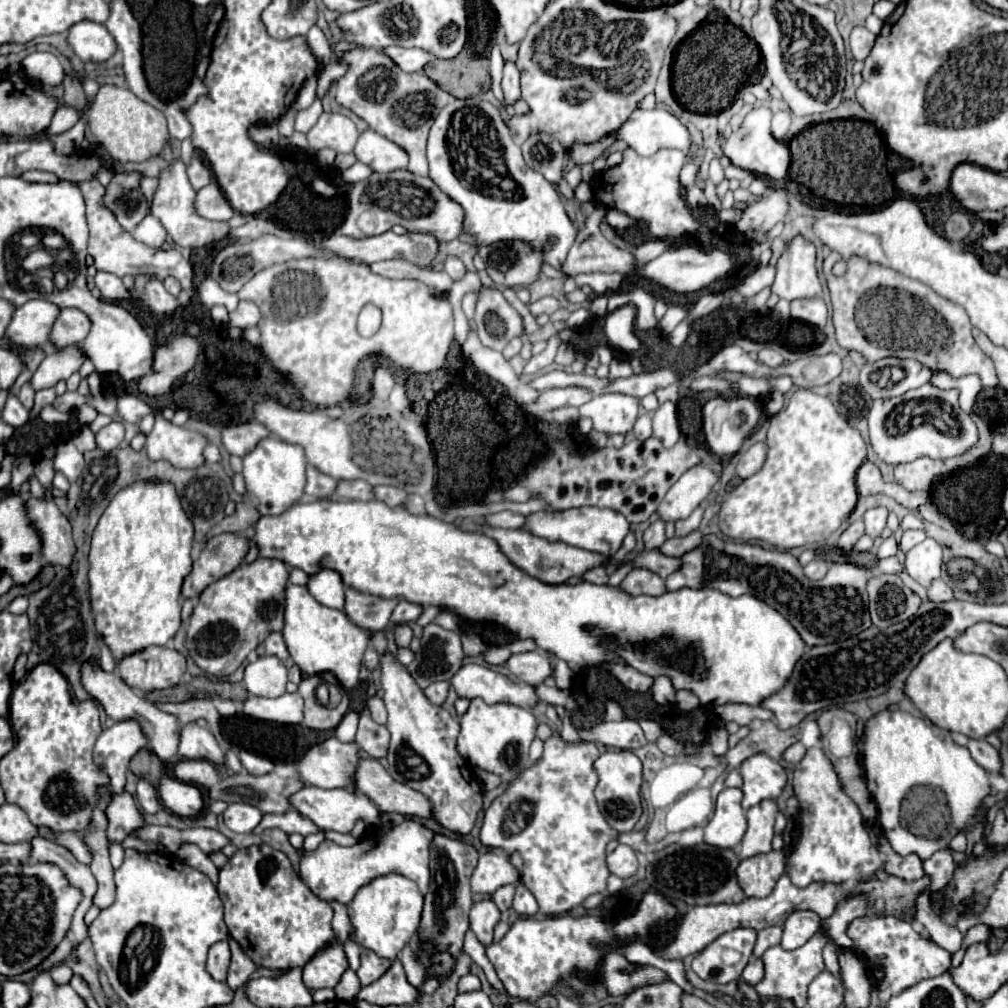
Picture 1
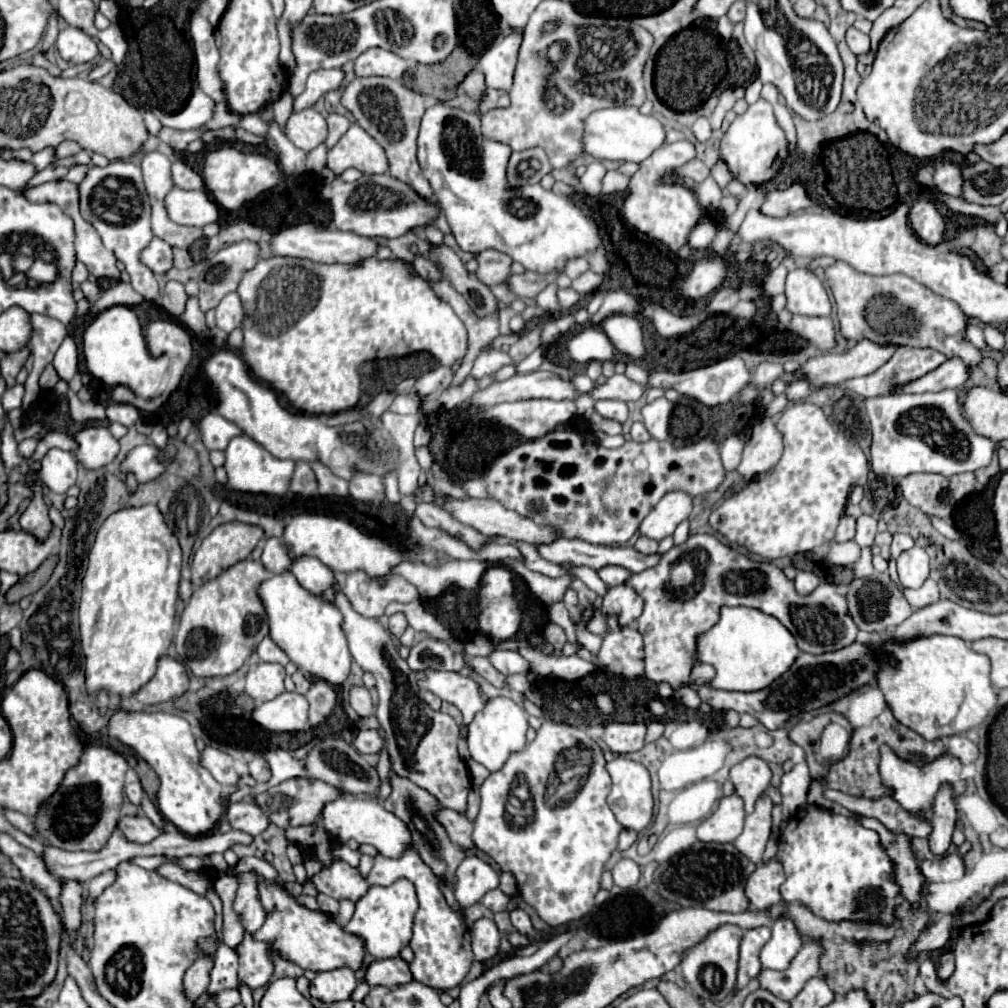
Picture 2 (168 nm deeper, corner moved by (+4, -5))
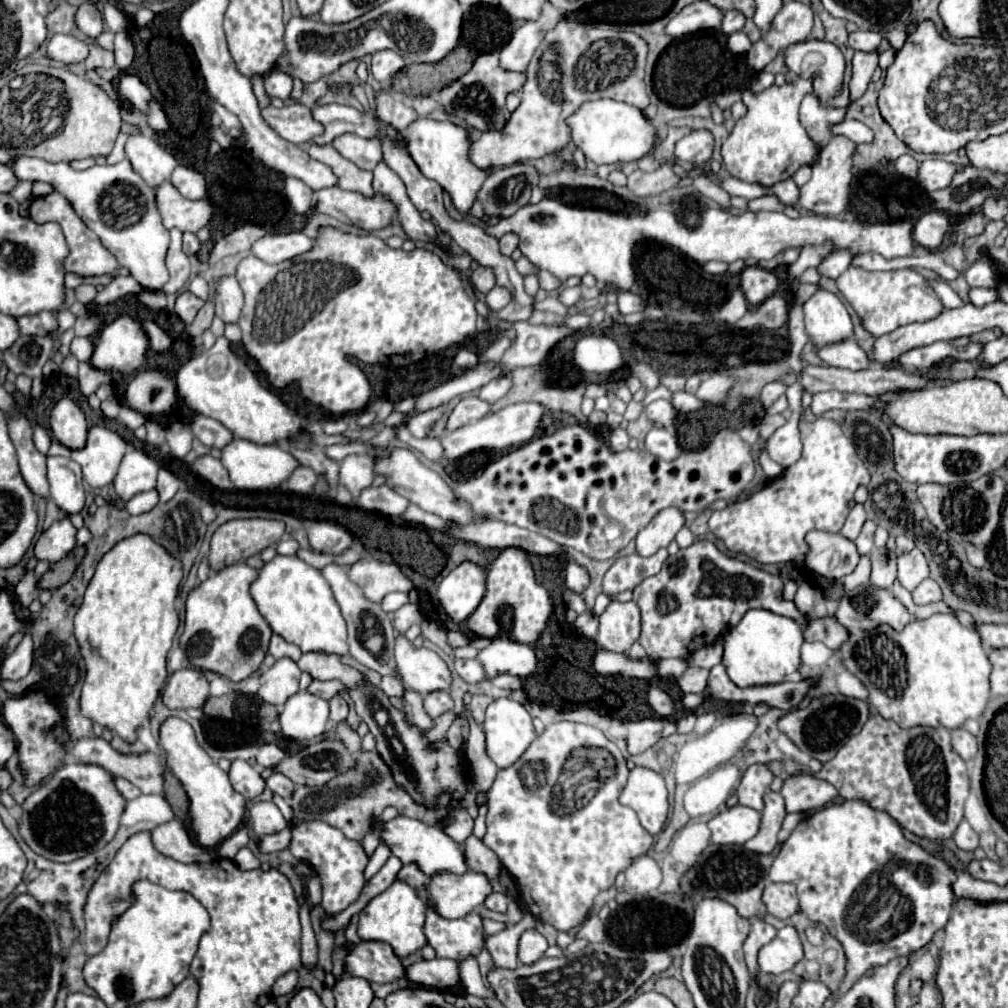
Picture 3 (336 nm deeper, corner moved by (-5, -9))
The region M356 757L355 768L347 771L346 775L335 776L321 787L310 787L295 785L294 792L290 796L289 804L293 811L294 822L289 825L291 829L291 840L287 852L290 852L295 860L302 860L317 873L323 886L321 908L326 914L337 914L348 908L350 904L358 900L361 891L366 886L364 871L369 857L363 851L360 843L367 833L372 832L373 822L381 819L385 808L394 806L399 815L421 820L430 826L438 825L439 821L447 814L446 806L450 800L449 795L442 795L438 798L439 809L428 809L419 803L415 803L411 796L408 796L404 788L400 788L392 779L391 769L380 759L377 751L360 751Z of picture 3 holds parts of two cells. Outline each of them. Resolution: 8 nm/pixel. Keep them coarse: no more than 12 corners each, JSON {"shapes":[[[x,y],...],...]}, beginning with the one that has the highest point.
{"shapes":[[[377,751],[321,787],[295,785],[294,823],[321,821],[361,841],[388,806],[438,825],[415,803]],[[321,821],[289,825],[287,852],[317,873],[337,914],[366,886],[360,841]]]}

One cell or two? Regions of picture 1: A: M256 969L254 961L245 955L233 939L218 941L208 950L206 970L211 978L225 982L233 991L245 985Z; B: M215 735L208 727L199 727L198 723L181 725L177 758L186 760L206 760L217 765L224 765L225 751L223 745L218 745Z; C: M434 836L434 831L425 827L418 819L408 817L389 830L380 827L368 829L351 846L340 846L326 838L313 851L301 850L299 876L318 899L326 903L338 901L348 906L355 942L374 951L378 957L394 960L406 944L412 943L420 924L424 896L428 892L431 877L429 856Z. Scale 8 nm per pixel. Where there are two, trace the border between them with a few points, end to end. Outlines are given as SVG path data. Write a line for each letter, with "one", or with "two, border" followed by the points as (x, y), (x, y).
A: two, border (227, 939), (231, 958), (225, 981)
B: one
C: two, border (423, 896), (413, 880), (397, 872), (387, 872), (366, 882), (355, 893), (348, 906)

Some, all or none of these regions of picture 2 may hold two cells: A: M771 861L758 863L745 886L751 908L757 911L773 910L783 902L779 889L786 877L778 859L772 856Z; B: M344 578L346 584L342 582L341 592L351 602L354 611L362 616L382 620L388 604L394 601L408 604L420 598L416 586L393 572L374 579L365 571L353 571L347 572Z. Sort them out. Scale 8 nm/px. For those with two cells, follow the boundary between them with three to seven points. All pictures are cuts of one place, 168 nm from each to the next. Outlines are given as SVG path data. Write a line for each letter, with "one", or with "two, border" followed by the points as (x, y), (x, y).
A: one
B: one

